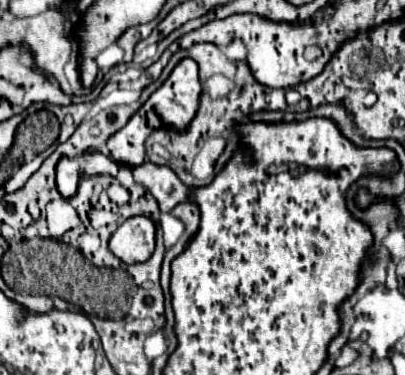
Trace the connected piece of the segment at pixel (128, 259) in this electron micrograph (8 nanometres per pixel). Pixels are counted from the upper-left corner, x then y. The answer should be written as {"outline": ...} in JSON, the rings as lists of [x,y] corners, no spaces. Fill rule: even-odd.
{"outline":[[[134,216],[128,218],[120,228],[110,236],[108,248],[116,258],[126,264],[146,262],[154,252],[156,228],[150,218]]]}

